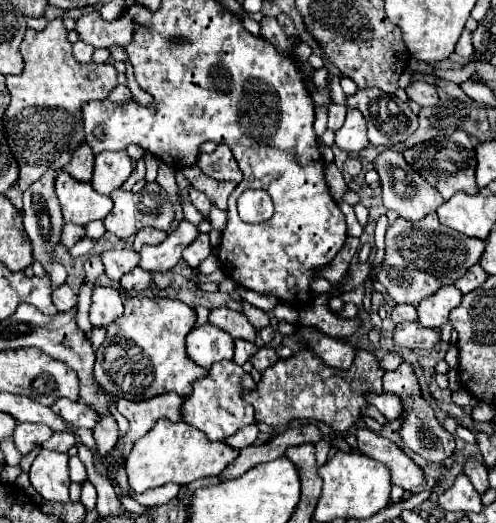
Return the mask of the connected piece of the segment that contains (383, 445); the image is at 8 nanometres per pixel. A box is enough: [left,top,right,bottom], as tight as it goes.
[358,429,426,491]

